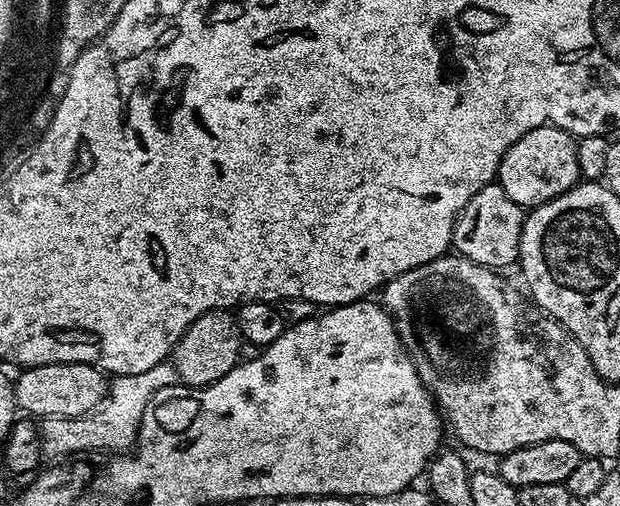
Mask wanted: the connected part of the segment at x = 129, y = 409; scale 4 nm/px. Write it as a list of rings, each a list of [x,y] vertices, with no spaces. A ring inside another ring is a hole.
[[[170,361],[162,362],[161,364],[157,364],[153,368],[149,368],[149,372],[137,372],[136,374],[121,374],[115,377],[112,377],[109,382],[109,389],[107,391],[107,395],[105,396],[105,400],[101,405],[94,410],[93,412],[89,412],[85,416],[77,416],[76,418],[44,418],[42,419],[41,425],[39,426],[39,436],[43,439],[43,453],[44,455],[50,456],[52,454],[52,459],[59,460],[64,456],[83,456],[86,450],[115,450],[111,452],[127,452],[134,447],[135,439],[139,437],[139,425],[141,424],[141,420],[143,419],[143,413],[145,412],[145,404],[149,404],[149,400],[153,396],[153,392],[161,392],[161,388],[169,388],[170,386],[176,385],[177,379],[175,376],[175,368],[171,365]]]

